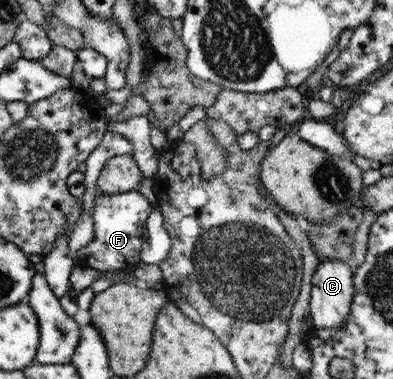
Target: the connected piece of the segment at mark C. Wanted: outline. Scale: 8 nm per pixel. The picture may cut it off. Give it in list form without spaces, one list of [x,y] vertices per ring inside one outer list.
[[[337,259],[322,260],[316,267],[311,284],[309,313],[314,327],[343,331],[345,319],[349,314],[349,307],[355,292],[350,264]]]

